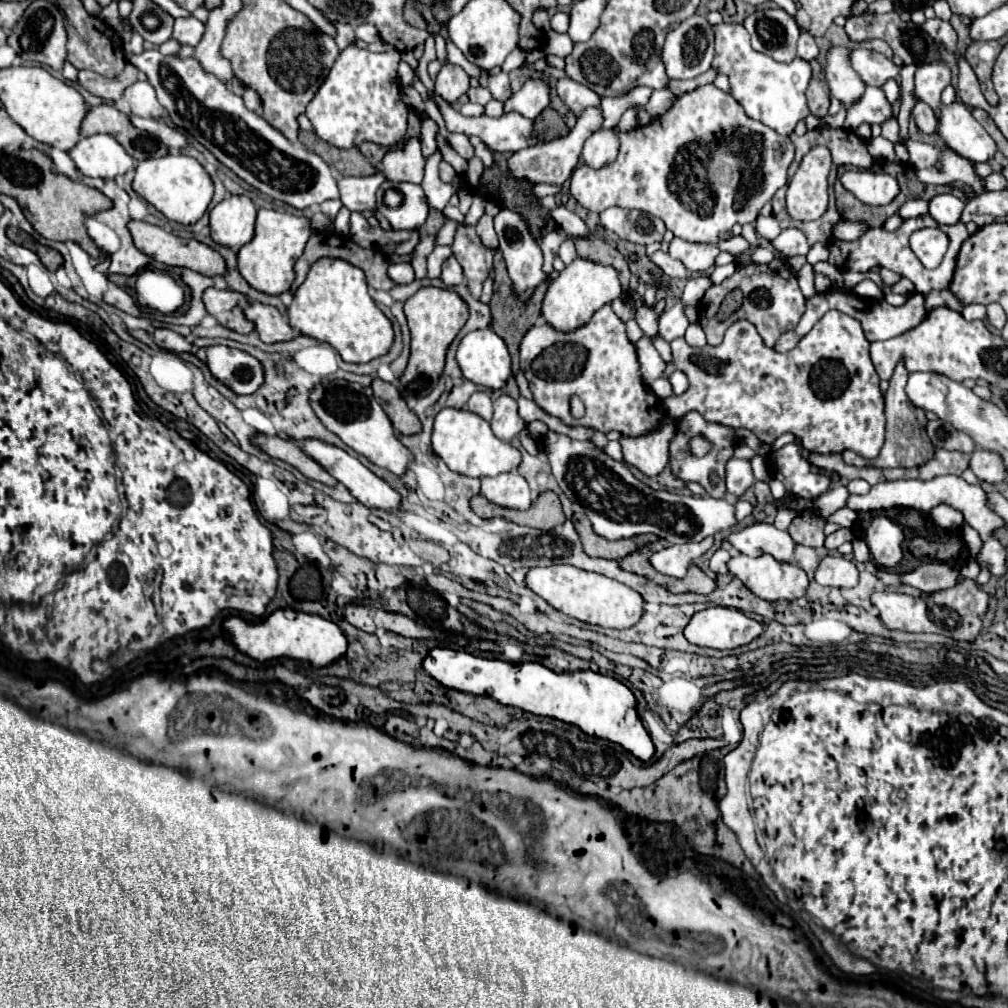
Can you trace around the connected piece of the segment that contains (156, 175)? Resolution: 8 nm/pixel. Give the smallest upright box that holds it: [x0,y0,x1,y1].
[133,154,213,224]

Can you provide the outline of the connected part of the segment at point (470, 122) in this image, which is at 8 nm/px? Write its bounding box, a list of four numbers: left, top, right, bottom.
[427,92,539,152]

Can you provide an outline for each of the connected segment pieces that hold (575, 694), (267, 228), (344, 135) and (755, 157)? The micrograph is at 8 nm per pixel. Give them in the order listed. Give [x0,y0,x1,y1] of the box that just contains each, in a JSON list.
[[423,648,655,762],[239,208,311,294],[305,46,407,149],[571,84,795,244]]

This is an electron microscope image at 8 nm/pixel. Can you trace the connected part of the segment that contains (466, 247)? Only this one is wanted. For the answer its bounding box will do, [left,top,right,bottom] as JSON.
[451,224,493,298]

